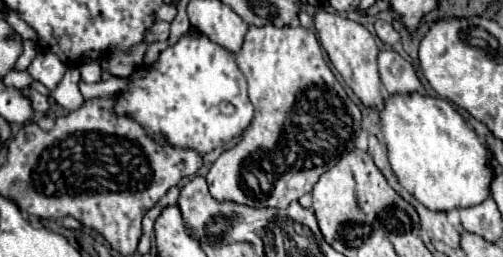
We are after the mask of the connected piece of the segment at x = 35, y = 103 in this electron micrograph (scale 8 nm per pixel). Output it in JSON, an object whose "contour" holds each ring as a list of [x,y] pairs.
{"contour":[[[26,87],[26,89],[20,89],[22,91],[22,95],[26,95],[28,99],[30,99],[30,103],[32,103],[32,107],[38,111],[38,113],[46,113],[48,111],[48,99],[46,99],[46,95],[42,95],[42,93],[38,93],[36,89],[32,89],[32,87]]]}

